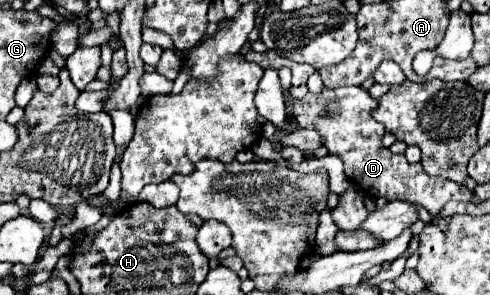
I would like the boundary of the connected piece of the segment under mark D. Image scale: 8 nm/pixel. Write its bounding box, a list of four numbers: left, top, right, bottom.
[292,87,474,219]

